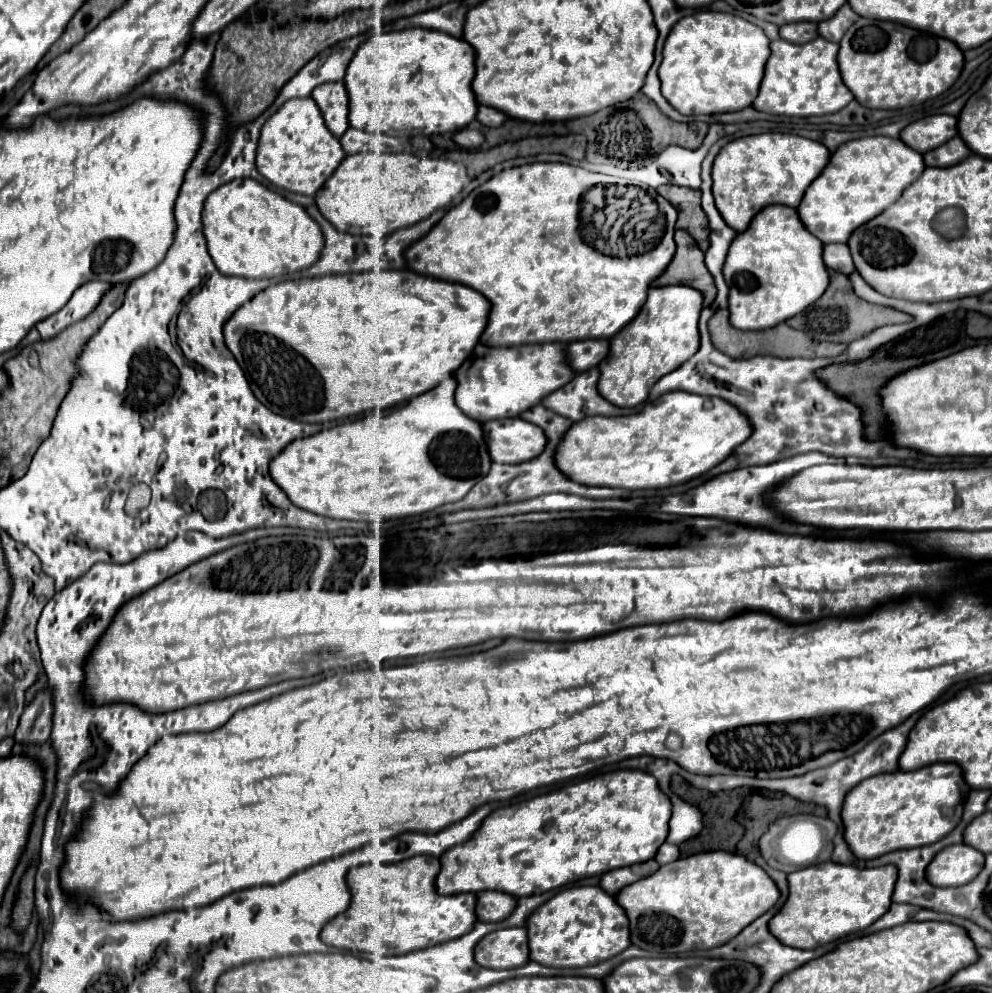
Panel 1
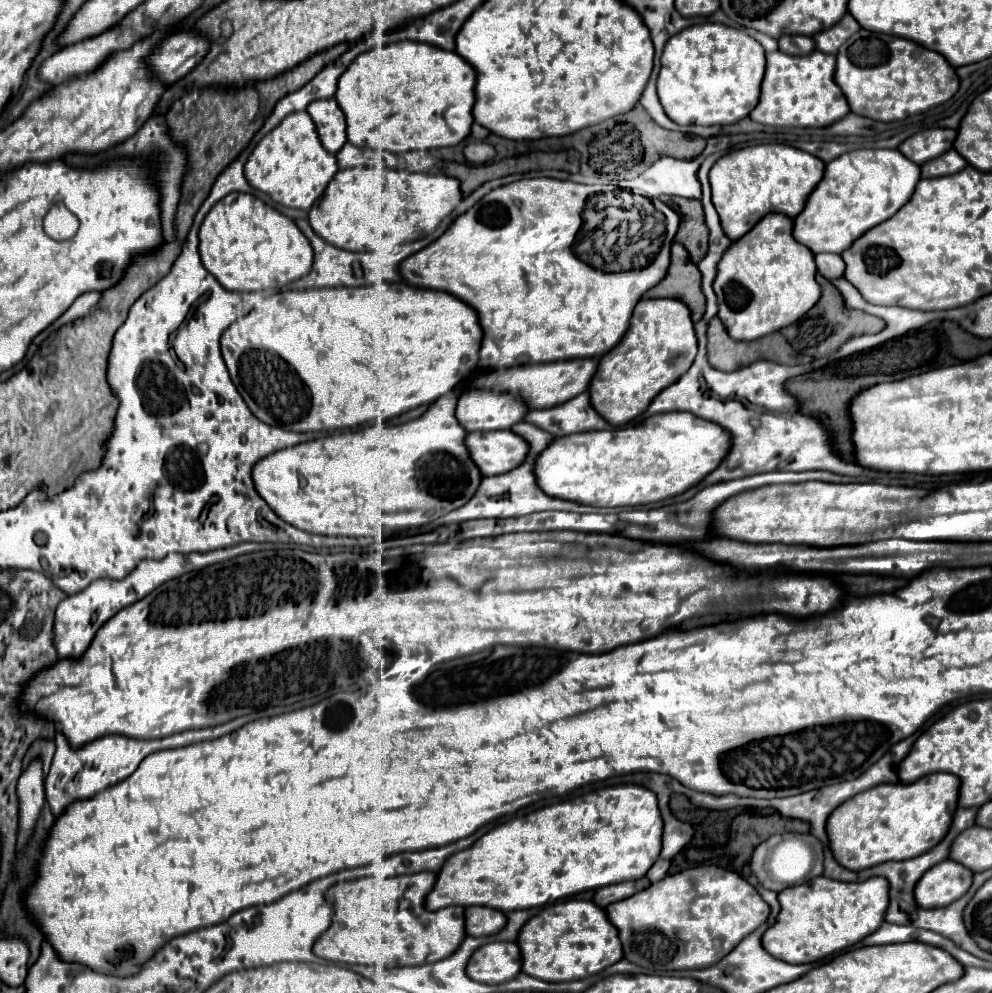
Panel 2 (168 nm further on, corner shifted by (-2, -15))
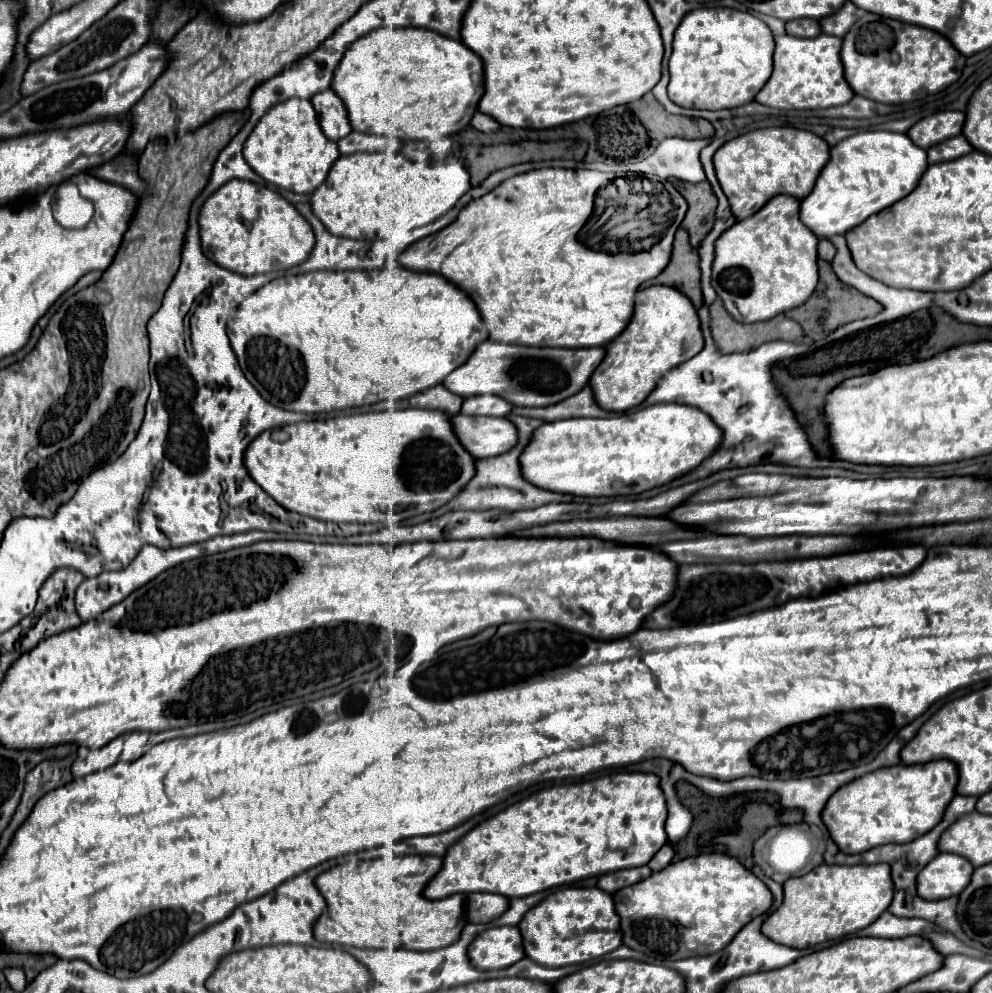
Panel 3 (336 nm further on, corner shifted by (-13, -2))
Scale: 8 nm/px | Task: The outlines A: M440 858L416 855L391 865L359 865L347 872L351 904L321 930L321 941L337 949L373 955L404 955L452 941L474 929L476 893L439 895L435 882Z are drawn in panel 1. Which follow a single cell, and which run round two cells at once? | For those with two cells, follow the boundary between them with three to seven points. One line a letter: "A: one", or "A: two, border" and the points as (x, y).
A: one

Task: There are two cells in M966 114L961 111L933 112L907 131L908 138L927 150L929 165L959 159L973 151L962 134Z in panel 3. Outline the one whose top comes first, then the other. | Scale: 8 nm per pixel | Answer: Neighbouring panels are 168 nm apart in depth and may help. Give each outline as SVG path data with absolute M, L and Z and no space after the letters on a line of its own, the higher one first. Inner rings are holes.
M961 111L933 112L917 121L907 135L918 147L928 150L937 143L962 134L965 121L966 114Z
M960 134L946 139L943 143L937 143L936 146L930 147L927 150L927 161L929 165L952 161L959 159L959 157L964 157L964 155L968 155L972 151L973 147L968 143L964 134Z

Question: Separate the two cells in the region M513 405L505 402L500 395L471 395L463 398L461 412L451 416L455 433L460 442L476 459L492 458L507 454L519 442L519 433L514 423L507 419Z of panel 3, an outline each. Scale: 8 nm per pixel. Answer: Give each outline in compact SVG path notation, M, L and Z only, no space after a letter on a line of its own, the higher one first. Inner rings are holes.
M494 394L471 395L468 398L463 398L461 406L461 412L464 415L473 417L507 418L512 409L512 403L505 402L505 399L500 395Z
M460 412L451 419L458 439L476 459L507 454L519 442L517 427L505 417L473 417Z

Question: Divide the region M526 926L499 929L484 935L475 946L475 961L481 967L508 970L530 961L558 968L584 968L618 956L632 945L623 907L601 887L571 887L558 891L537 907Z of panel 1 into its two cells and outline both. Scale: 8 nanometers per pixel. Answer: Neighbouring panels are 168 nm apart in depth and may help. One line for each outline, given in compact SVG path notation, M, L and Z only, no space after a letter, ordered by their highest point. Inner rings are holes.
M569 885L569 889L558 891L547 902L537 907L526 922L530 961L543 966L584 968L612 959L632 945L629 922L623 907L617 903L615 896L601 887L571 887Z
M526 926L499 929L484 935L475 946L475 961L481 967L508 970L529 962Z

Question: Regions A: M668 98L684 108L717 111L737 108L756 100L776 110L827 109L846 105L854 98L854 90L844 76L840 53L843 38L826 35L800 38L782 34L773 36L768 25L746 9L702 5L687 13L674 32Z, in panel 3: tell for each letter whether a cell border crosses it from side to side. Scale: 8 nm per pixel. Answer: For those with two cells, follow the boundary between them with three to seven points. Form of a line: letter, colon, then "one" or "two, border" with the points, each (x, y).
A: two, border (775, 36), (771, 73), (755, 95), (755, 99)

